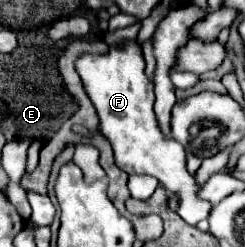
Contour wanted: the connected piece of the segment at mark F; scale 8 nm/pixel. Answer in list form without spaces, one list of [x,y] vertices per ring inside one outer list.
[[[131,40],[123,48],[111,48],[101,56],[83,54],[77,60],[77,72],[93,106],[97,108],[97,130],[109,140],[115,164],[127,174],[149,174],[157,178],[169,190],[169,194],[177,198],[177,214],[187,224],[195,226],[197,222],[209,218],[213,204],[197,196],[201,186],[185,168],[185,148],[171,136],[163,134],[159,128],[153,112],[153,84],[145,74],[145,60],[137,42]]]

